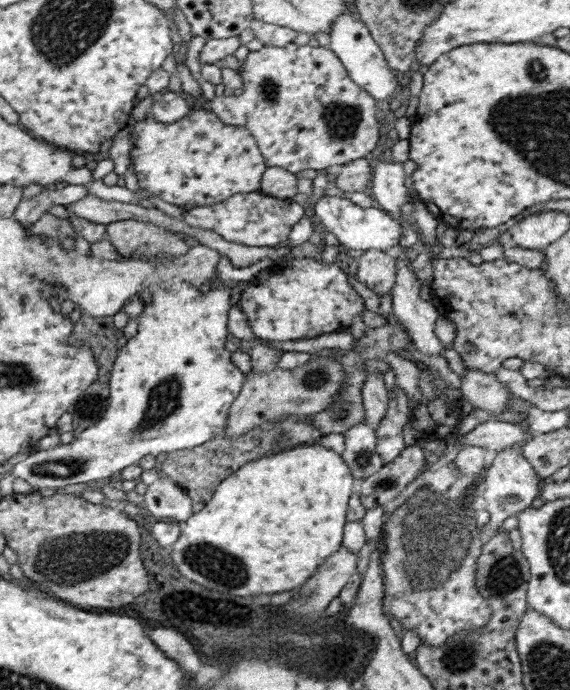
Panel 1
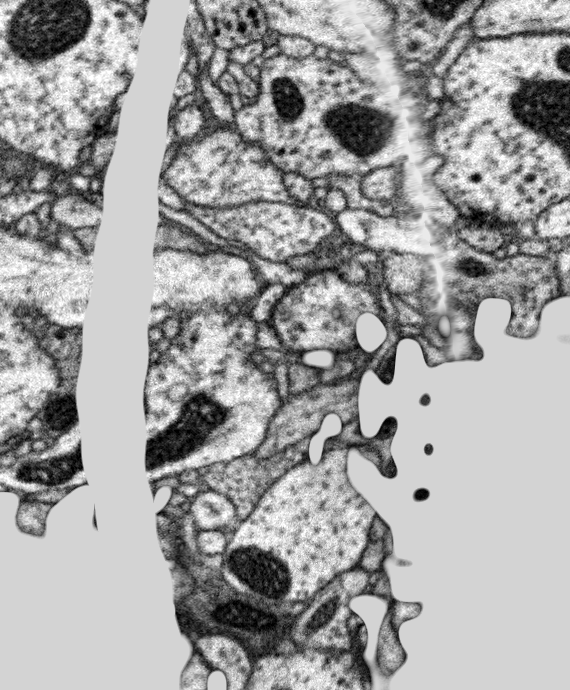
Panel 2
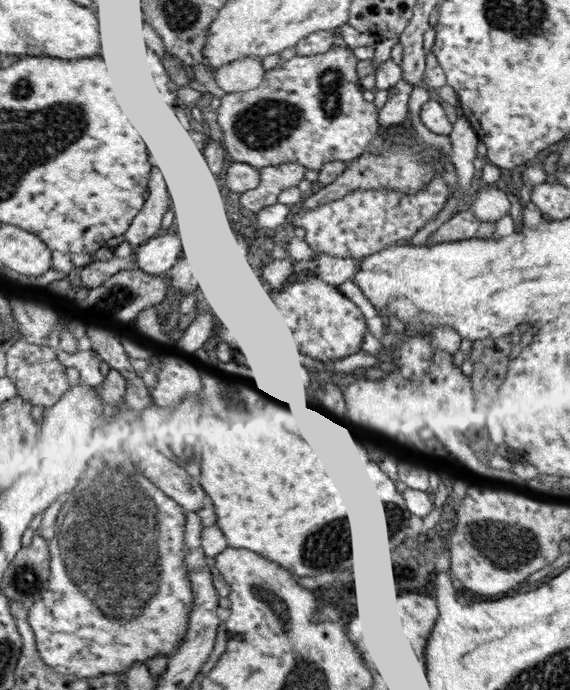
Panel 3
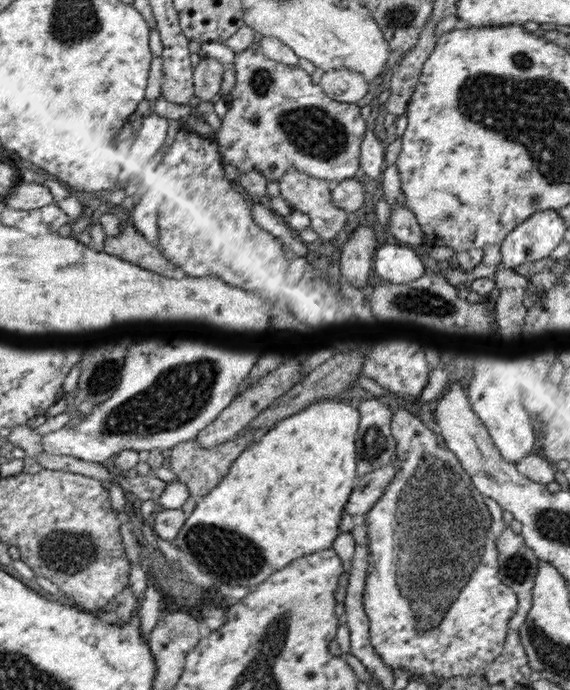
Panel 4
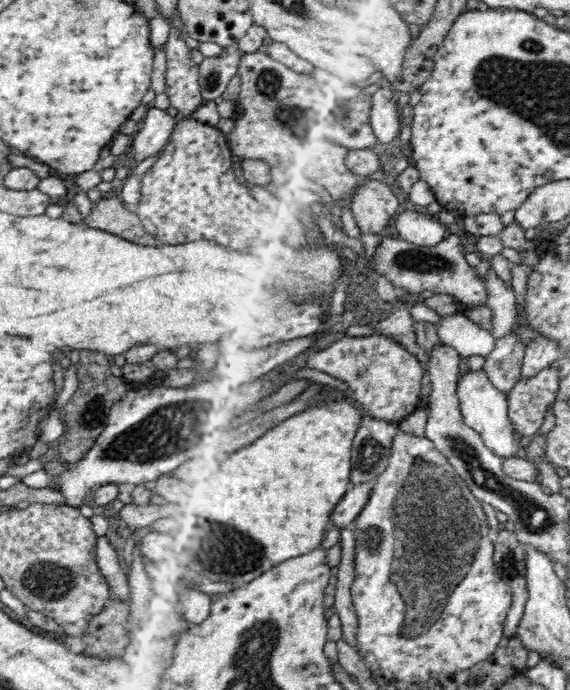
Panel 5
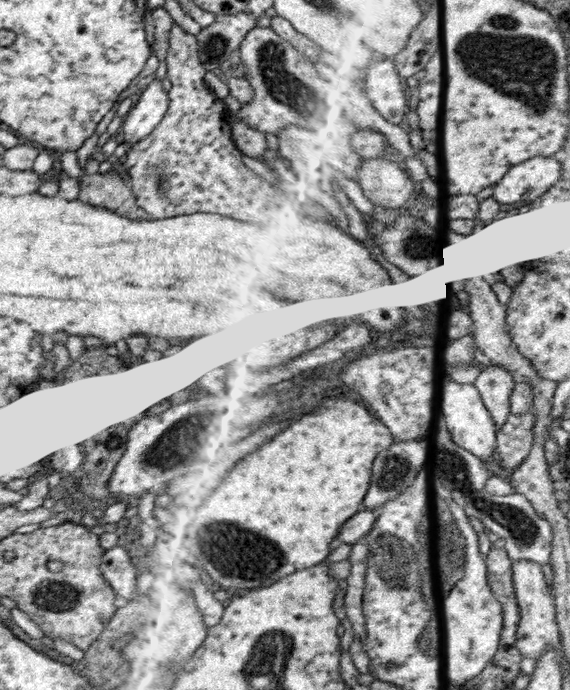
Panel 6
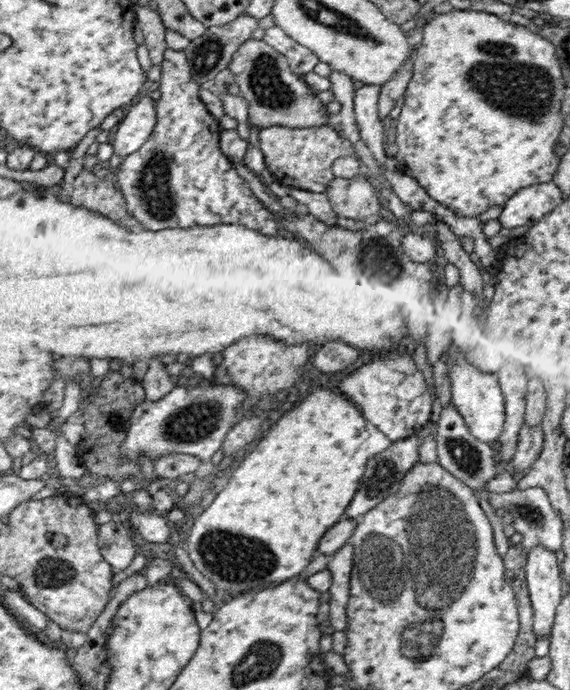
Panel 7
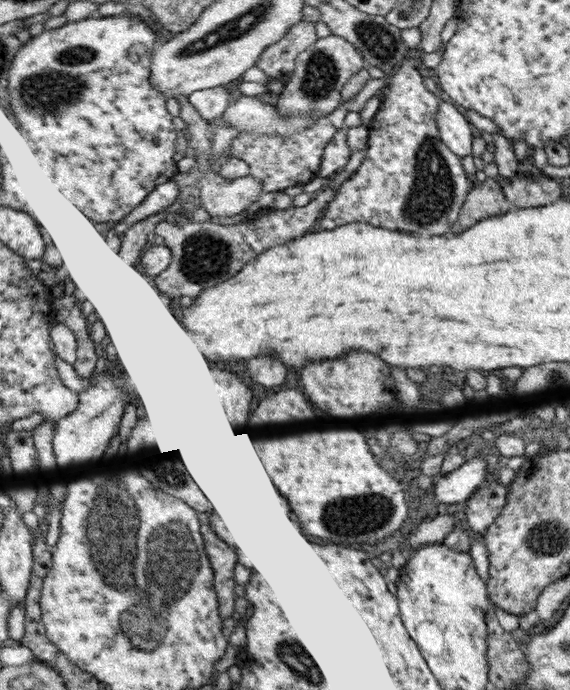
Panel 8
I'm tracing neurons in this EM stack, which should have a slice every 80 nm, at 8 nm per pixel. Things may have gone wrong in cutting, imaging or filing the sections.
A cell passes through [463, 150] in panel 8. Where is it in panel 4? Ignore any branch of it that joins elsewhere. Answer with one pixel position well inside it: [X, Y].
[153, 133]

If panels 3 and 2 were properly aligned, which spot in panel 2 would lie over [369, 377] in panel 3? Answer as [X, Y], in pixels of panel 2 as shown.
[258, 371]

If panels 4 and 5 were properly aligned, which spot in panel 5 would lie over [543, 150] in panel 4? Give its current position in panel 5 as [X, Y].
[556, 132]

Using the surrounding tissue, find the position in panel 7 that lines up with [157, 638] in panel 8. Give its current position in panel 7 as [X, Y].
[402, 648]

